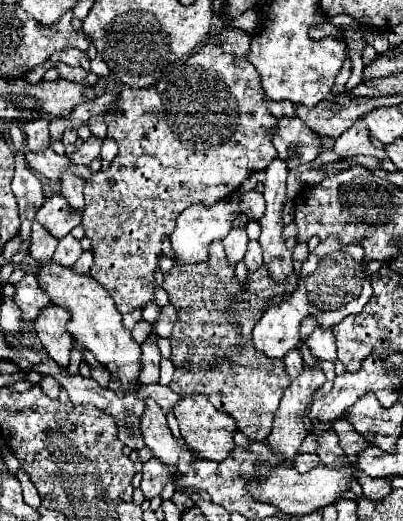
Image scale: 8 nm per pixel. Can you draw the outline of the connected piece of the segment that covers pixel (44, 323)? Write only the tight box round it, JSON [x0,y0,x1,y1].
[34,304,74,368]

